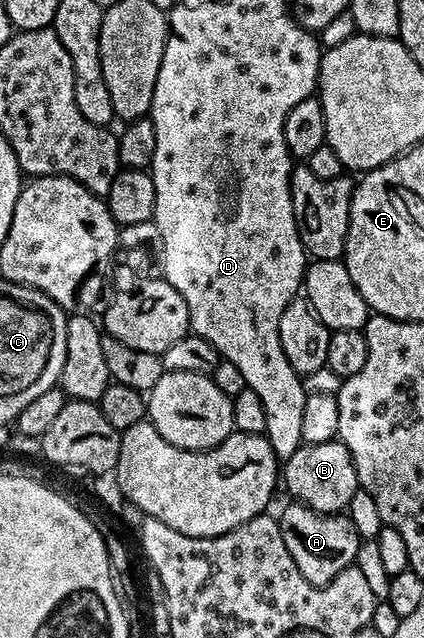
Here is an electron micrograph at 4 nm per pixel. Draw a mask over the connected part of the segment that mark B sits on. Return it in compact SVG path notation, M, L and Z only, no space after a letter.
M337 439L324 443L305 443L284 461L284 485L295 502L315 509L317 513L340 513L349 510L352 495L360 488L356 467L348 447Z

